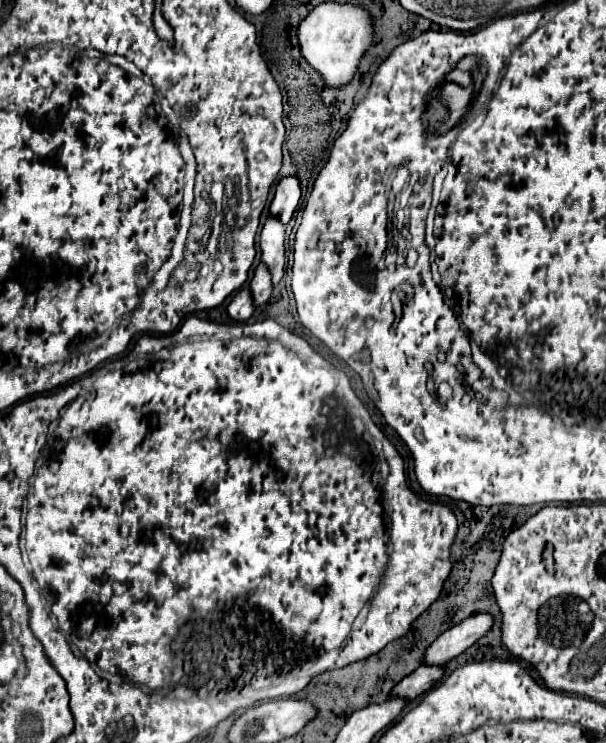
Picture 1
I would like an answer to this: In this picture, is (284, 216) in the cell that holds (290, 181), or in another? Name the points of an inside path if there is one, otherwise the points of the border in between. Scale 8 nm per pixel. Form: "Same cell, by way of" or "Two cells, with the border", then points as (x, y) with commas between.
Same cell, by way of (286, 214)

